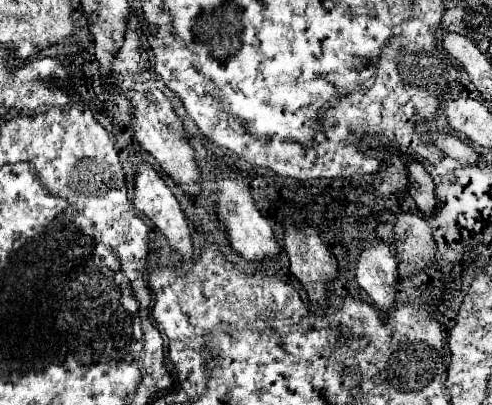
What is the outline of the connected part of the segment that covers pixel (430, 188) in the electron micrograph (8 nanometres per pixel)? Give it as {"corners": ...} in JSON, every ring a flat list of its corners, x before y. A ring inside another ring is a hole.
{"corners":[[411,159,411,165,409,165,409,181,411,181,409,193,415,199,419,211,425,213,425,215,435,213,435,209,437,209,435,183,433,183,431,175,423,169,423,165,419,161,413,161]]}

